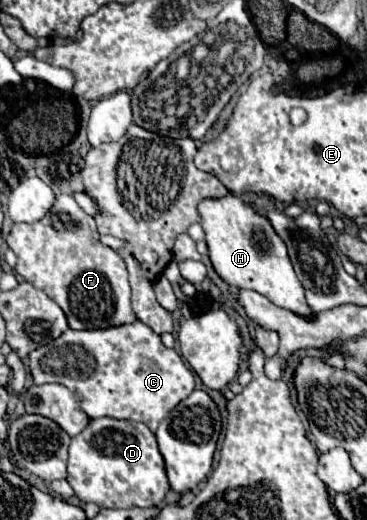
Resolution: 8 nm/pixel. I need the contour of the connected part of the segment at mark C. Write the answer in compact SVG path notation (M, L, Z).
M141 319L135 323L125 323L109 329L67 329L61 337L49 341L47 345L37 347L29 353L29 369L35 385L59 383L65 385L79 401L81 409L91 417L113 417L127 421L141 421L151 431L159 427L159 423L169 415L169 411L181 403L195 389L195 377L191 369L183 363L181 355L175 349L169 349L161 343L161 337L149 329Z

